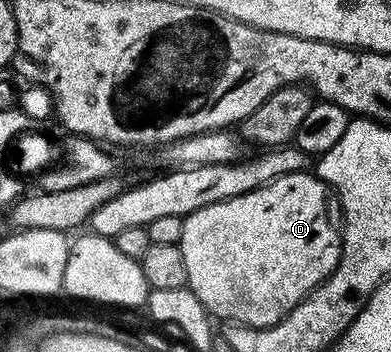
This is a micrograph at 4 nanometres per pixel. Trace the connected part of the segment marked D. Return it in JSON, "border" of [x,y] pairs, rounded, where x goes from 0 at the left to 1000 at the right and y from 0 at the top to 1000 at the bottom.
{"border":[[[790,486],[737,491],[652,543],[642,543],[632,554],[611,554],[601,565],[581,565],[570,577],[550,577],[540,588],[519,588],[509,599],[499,599],[486,616],[471,619],[471,631],[460,702],[468,713],[468,736],[478,744],[481,818],[491,821],[494,835],[514,852],[532,889],[547,903],[568,901],[575,918],[634,923],[652,935],[678,935],[688,923],[711,923],[798,821],[824,810],[849,781],[872,733],[872,656],[877,639],[867,625],[854,563],[847,557],[841,528],[818,503]]]}

